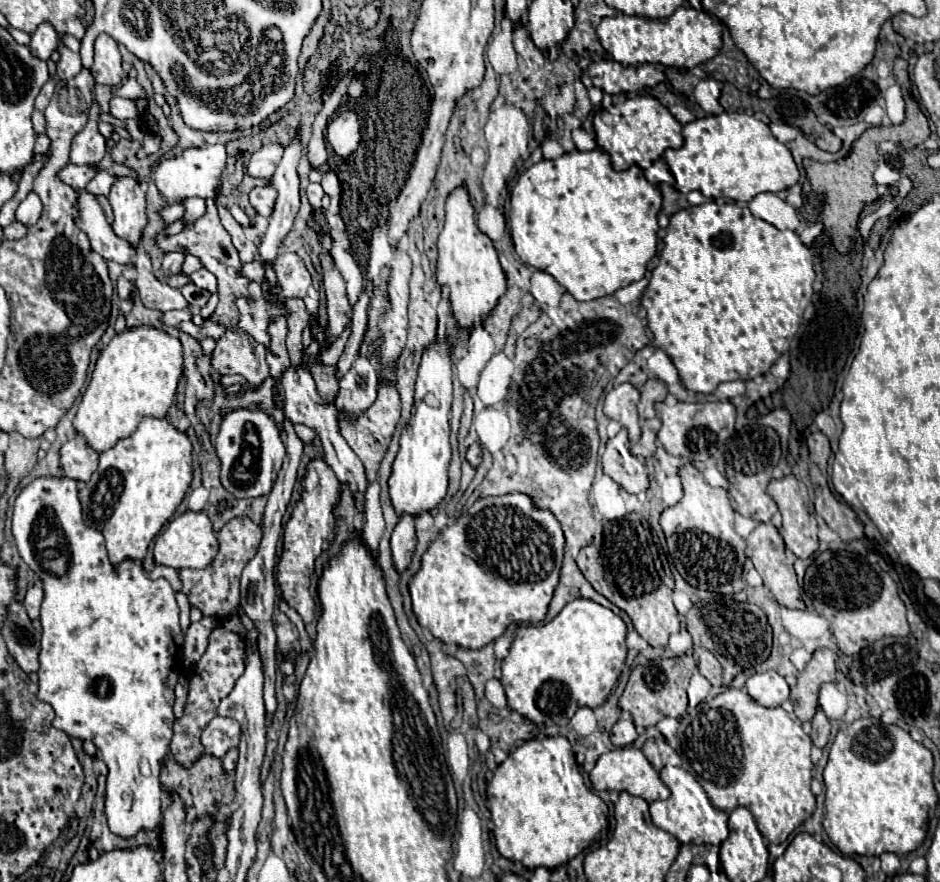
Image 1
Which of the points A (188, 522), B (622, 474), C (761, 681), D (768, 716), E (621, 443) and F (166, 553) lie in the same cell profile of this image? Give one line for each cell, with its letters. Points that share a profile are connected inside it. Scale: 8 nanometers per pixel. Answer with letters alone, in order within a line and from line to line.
A F
B E
C
D

